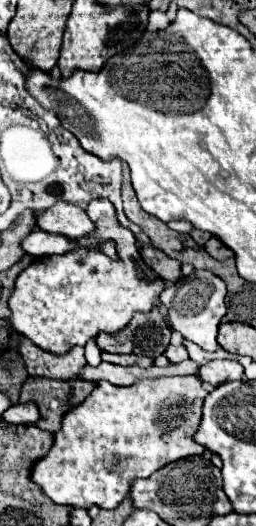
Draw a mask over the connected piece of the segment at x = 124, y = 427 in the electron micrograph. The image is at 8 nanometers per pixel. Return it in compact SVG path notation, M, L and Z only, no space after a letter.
M174 376L158 380L140 380L134 386L116 388L108 382L98 382L84 402L72 406L62 418L62 428L54 434L50 452L32 466L32 480L54 502L72 508L92 506L114 510L126 496L128 486L136 478L148 478L148 474L160 470L168 462L204 454L204 446L196 444L192 434L200 422L200 406L208 392L202 388L200 378Z

